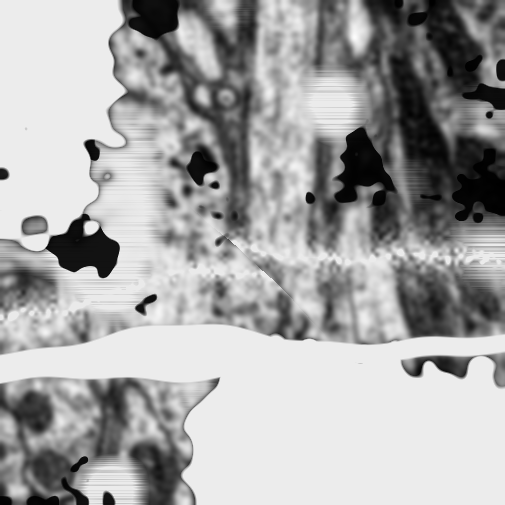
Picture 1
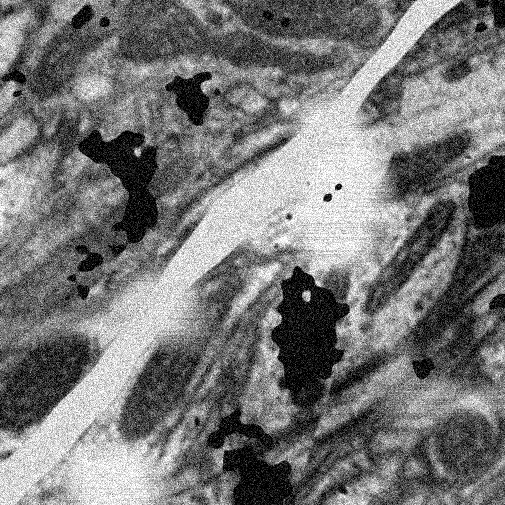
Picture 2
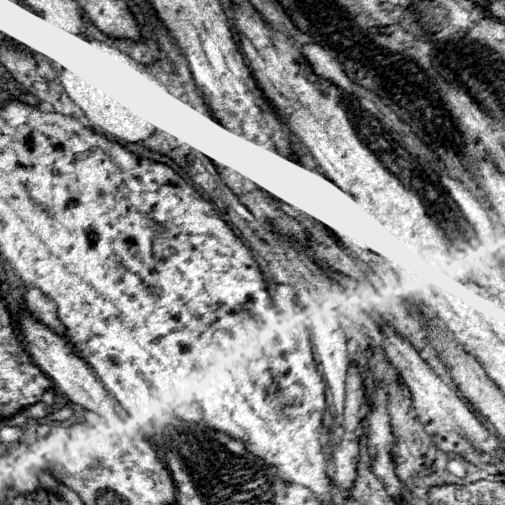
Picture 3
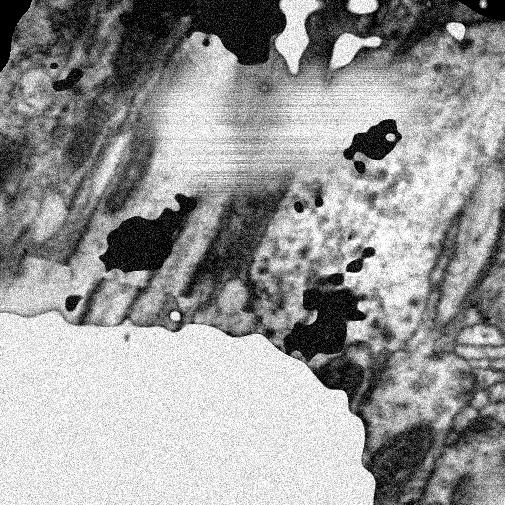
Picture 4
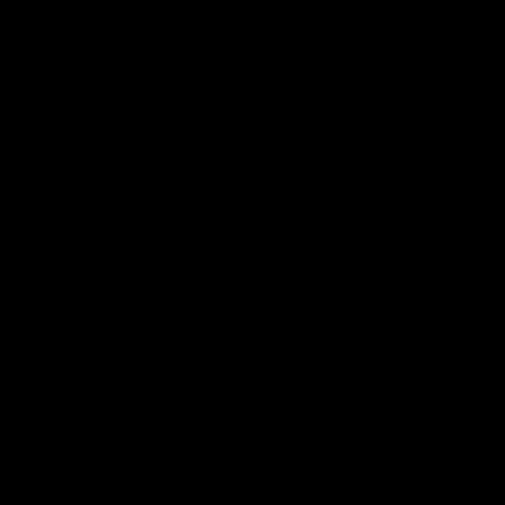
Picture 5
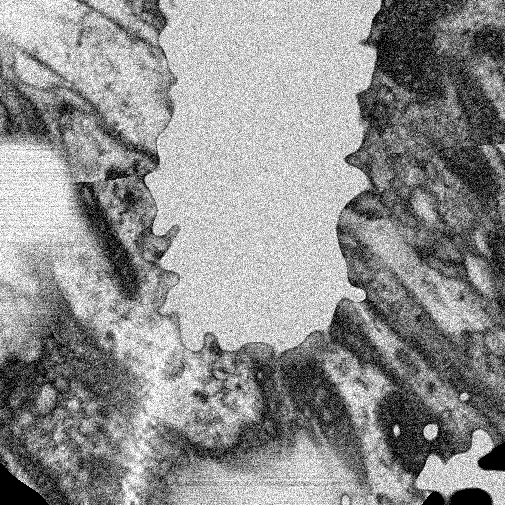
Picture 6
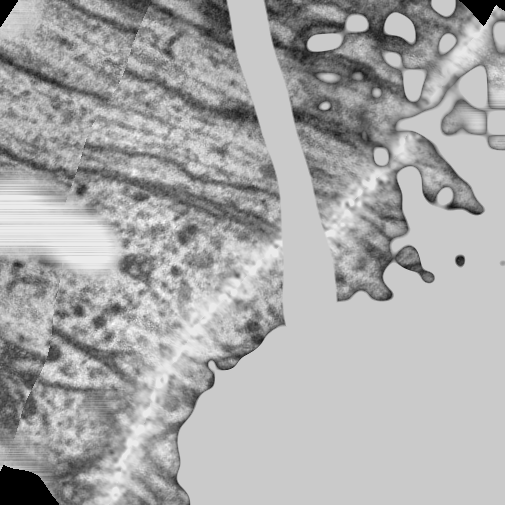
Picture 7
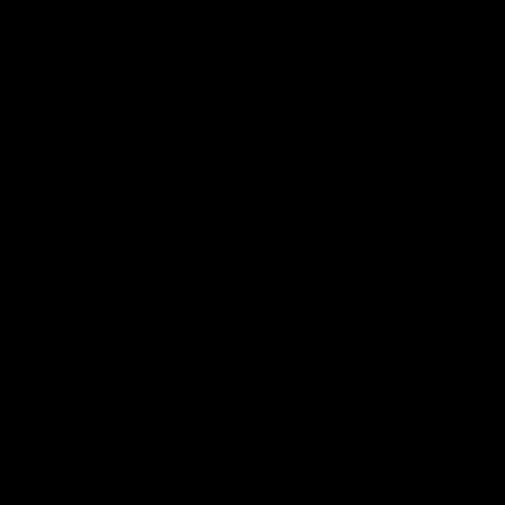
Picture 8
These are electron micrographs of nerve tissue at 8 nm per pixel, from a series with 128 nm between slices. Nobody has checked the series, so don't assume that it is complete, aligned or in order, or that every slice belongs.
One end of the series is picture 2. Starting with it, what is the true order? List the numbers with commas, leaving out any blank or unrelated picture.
2, 6, 1, 3, 4, 7

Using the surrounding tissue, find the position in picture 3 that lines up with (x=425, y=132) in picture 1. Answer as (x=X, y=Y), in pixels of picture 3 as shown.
(x=383, y=67)

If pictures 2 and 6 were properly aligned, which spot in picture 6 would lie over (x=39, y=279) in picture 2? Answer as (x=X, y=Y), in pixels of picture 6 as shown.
(x=426, y=319)

